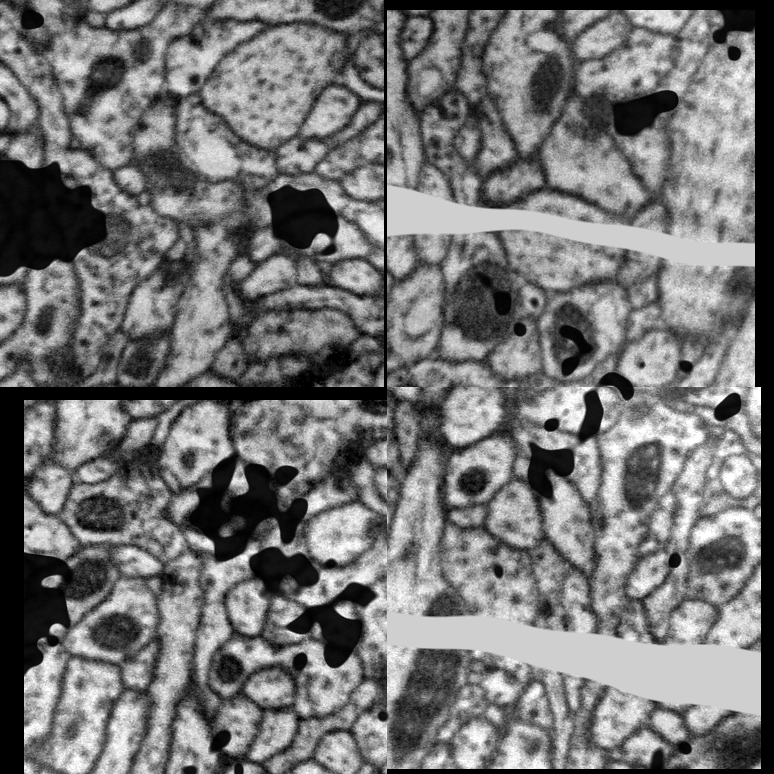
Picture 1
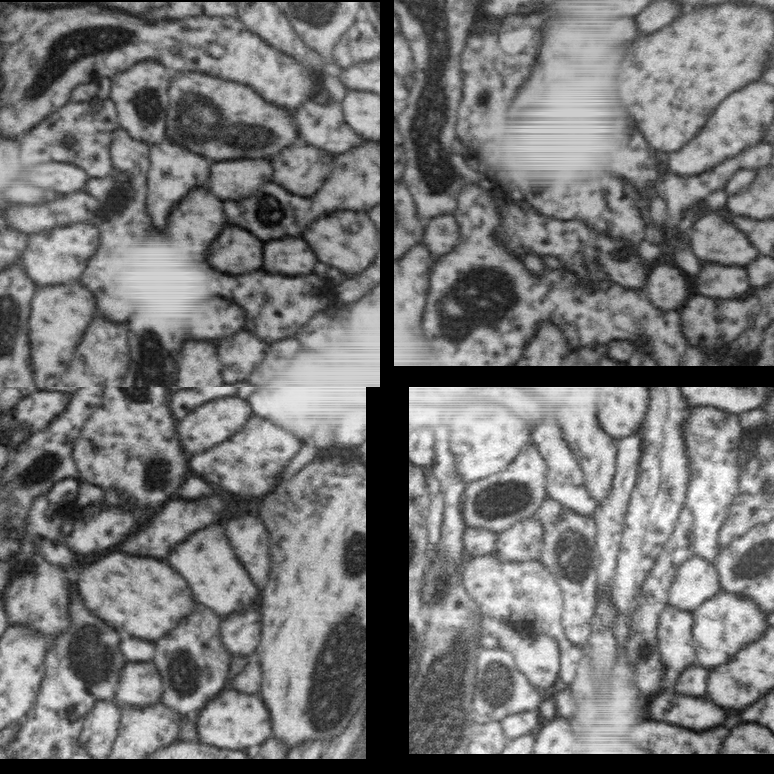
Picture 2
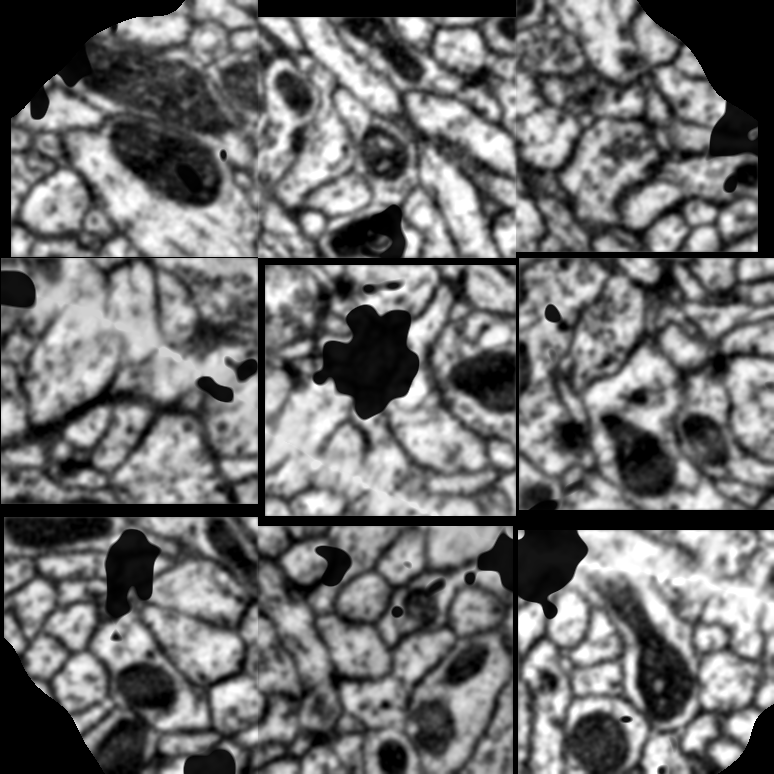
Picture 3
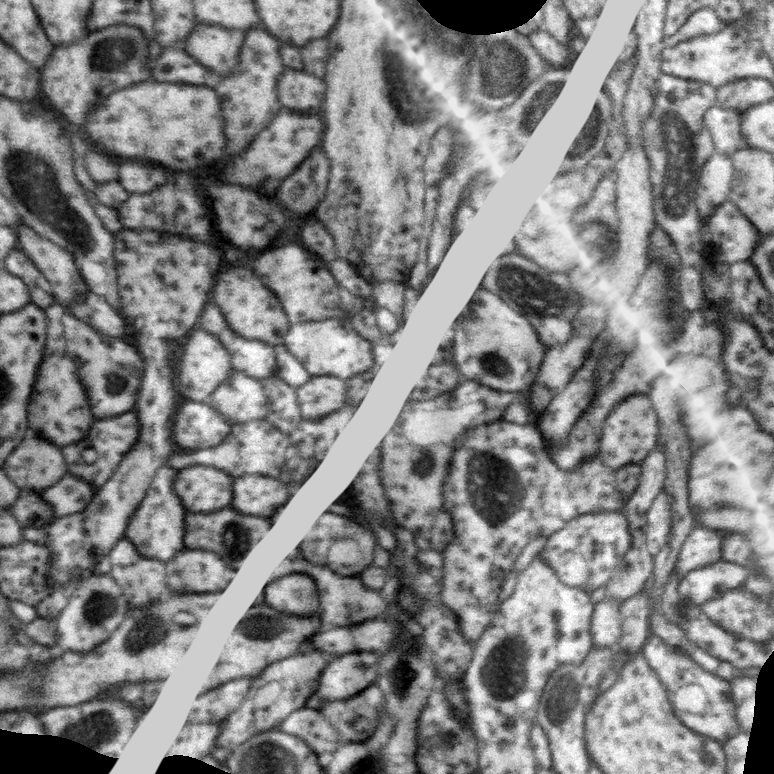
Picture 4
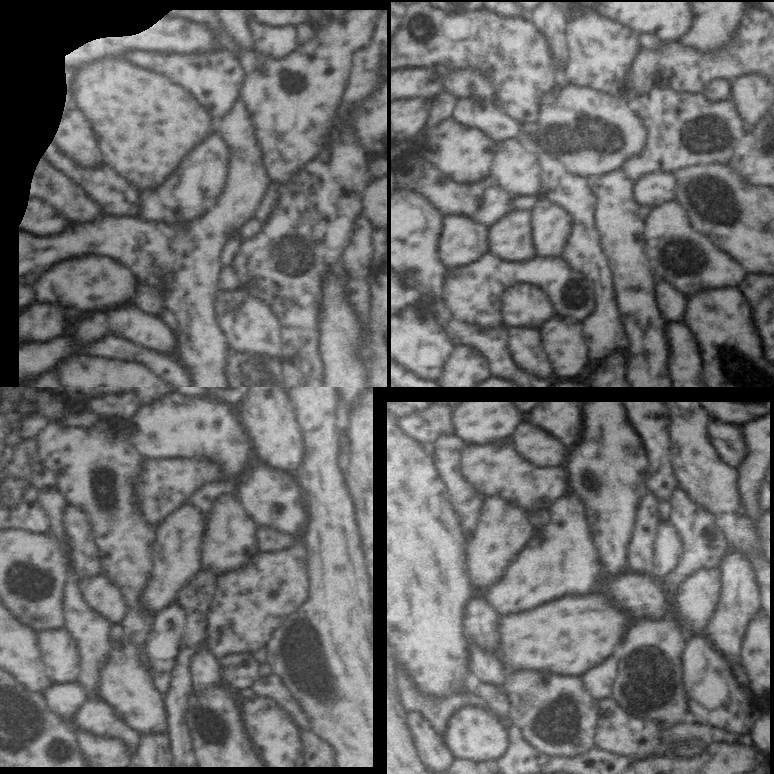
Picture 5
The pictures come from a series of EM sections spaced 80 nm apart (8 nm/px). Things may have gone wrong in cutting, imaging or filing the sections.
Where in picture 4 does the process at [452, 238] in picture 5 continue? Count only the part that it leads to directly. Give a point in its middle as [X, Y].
[259, 494]

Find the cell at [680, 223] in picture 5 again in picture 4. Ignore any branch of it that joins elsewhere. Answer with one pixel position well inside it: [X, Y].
[35, 464]

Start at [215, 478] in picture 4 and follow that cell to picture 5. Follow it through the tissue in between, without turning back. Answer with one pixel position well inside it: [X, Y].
[512, 239]

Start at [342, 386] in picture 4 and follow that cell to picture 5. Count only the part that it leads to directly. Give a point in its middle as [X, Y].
[467, 369]

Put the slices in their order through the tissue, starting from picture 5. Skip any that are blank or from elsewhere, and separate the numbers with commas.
5, 1, 2, 3, 4

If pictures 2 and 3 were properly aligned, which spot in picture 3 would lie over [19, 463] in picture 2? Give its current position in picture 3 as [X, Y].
[76, 543]

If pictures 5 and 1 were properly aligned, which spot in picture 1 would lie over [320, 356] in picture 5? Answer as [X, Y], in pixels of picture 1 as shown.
[83, 332]

